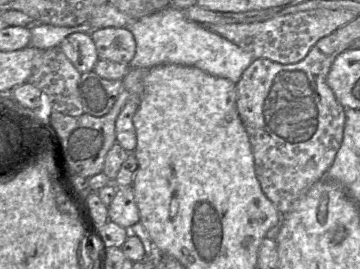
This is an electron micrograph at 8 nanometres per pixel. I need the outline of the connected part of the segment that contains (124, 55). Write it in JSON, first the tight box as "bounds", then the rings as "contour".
{"bounds":[91,27,136,65],"contour":[[[107,27],[95,30],[91,37],[98,58],[128,65],[136,53],[136,41],[127,28]]]}

